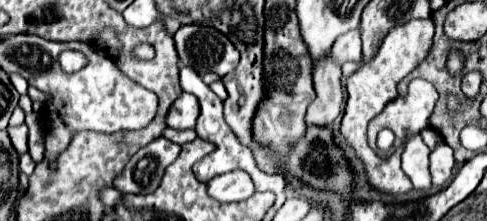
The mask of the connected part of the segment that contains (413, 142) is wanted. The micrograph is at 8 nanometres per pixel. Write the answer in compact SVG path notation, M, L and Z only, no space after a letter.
M419 134L407 140L405 152L401 156L403 160L403 172L409 176L413 186L417 190L425 190L431 186L431 174L429 174L429 146L423 142Z

